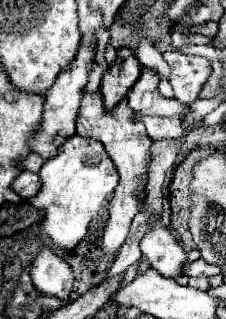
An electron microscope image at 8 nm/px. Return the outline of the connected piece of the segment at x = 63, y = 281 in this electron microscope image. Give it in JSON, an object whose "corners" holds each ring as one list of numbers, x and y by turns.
{"corners":[[47,246,39,248,29,274,35,288,41,294,57,296,61,300,69,298,69,292,73,286,71,266,63,258,59,258,55,252,51,252]]}

